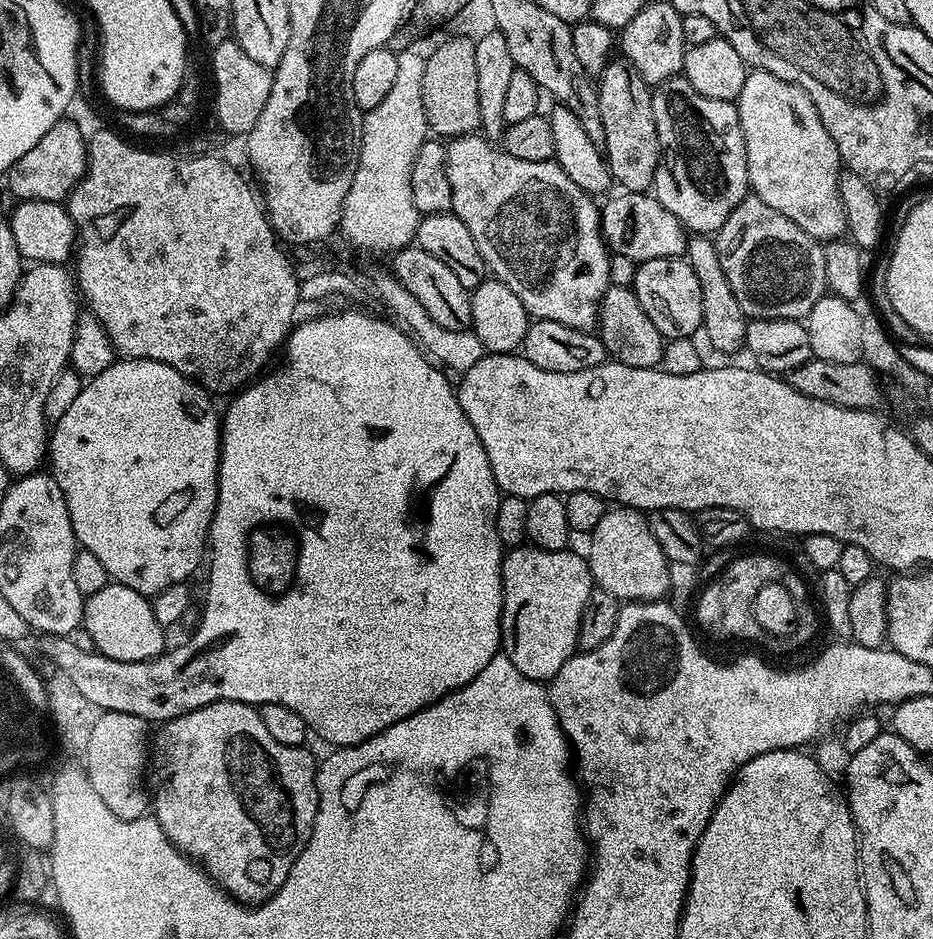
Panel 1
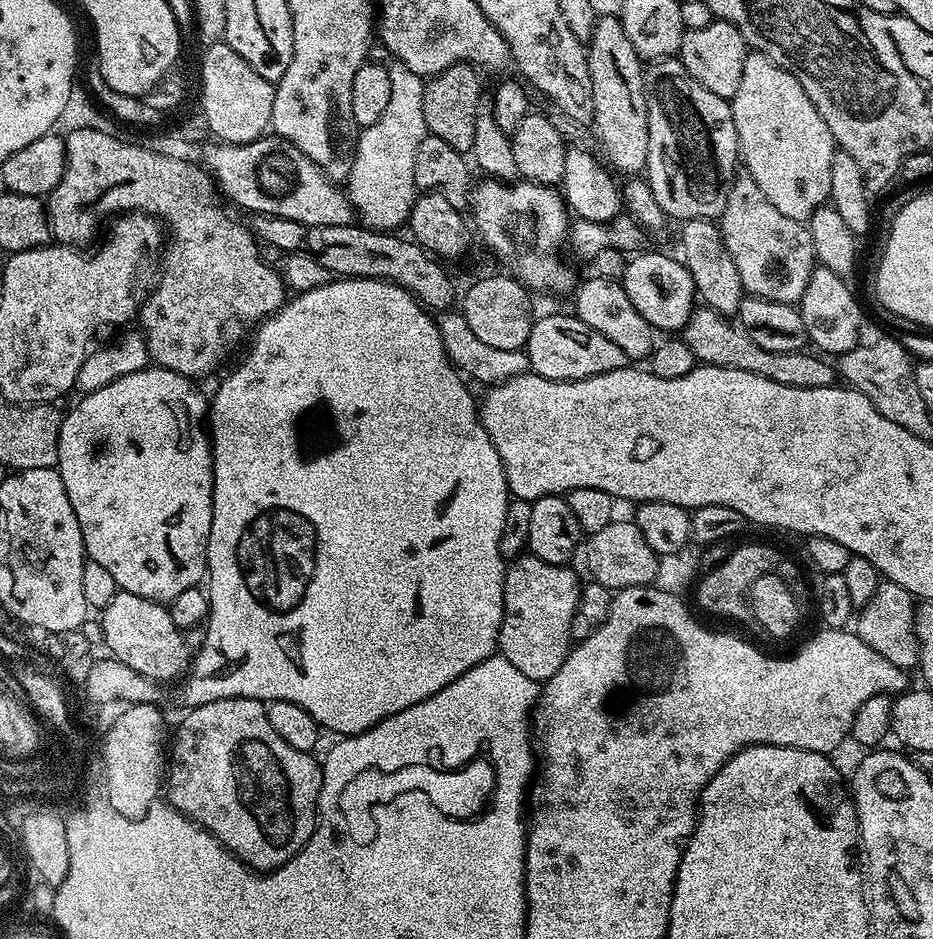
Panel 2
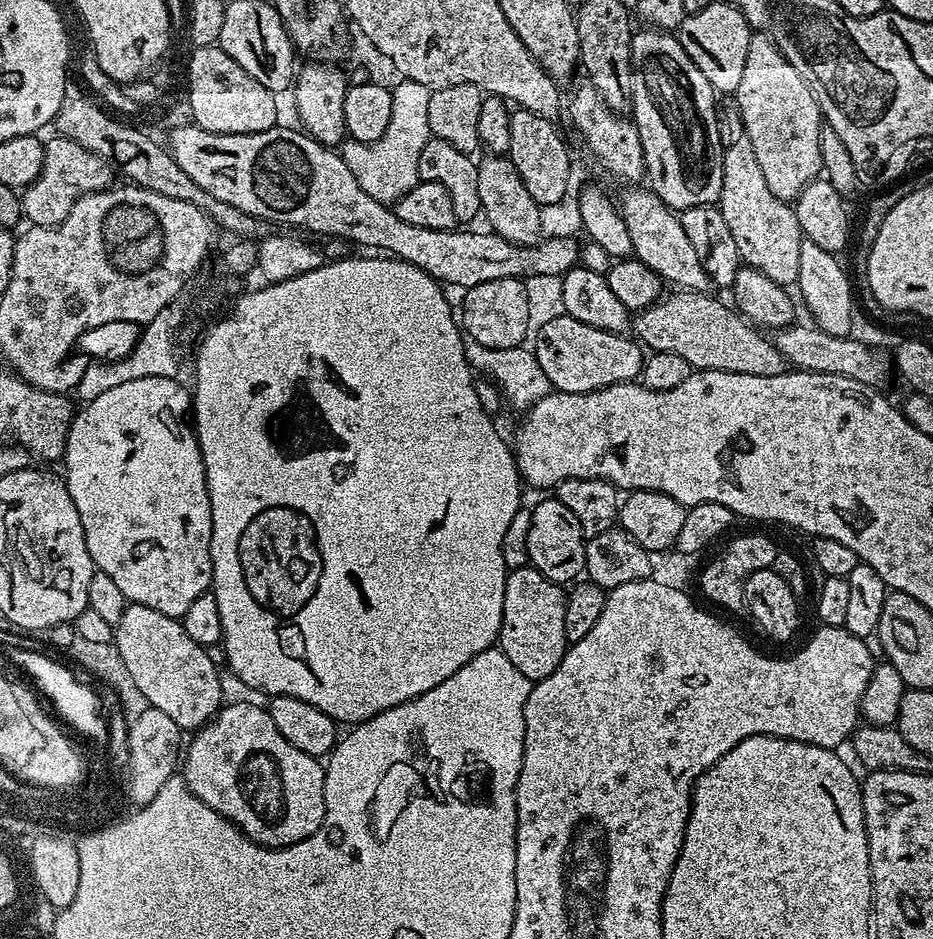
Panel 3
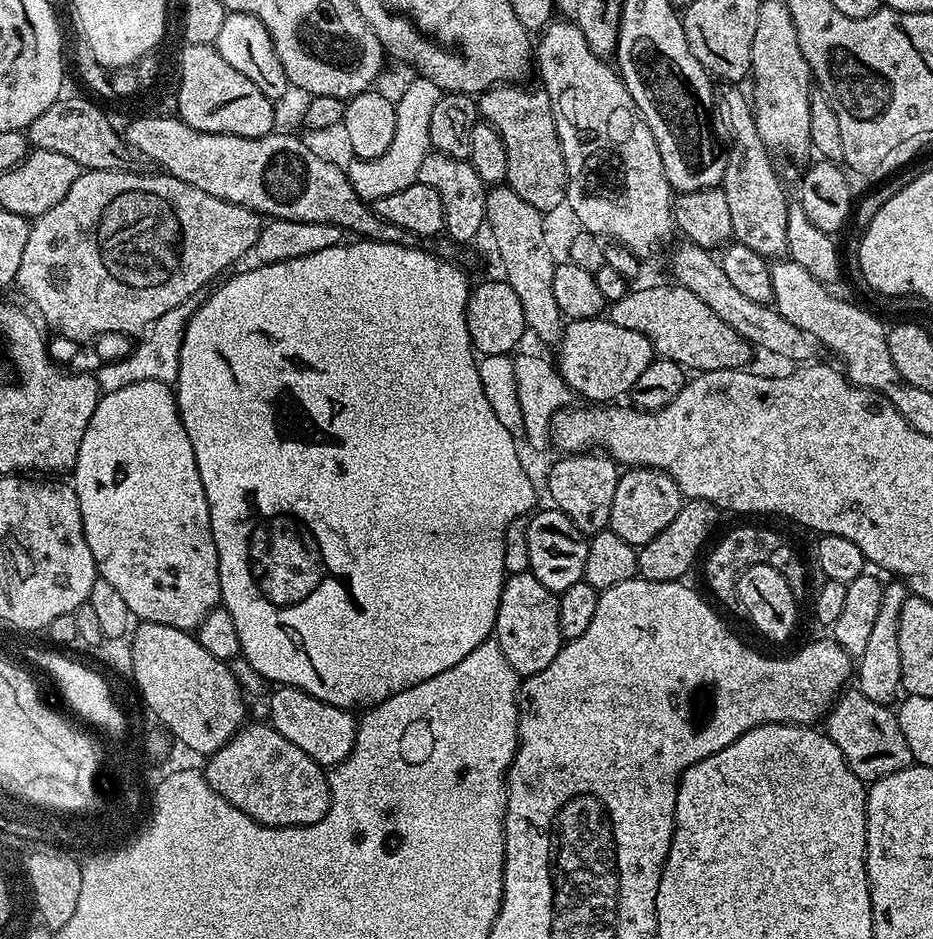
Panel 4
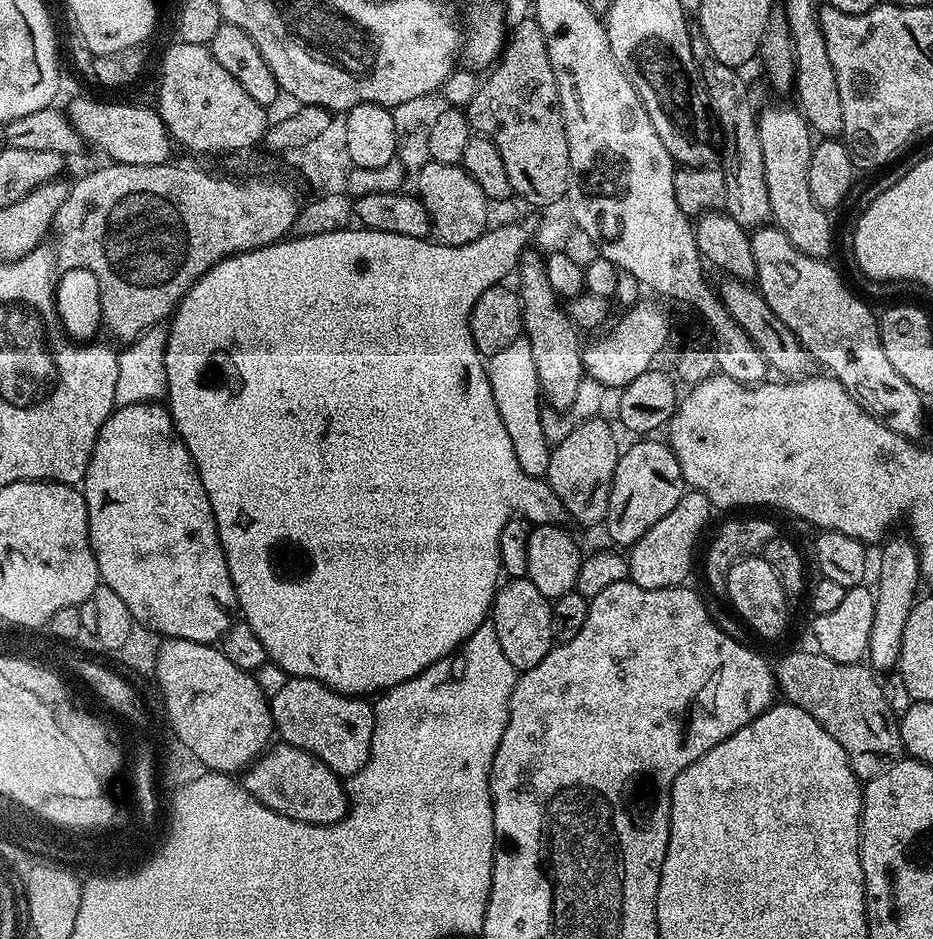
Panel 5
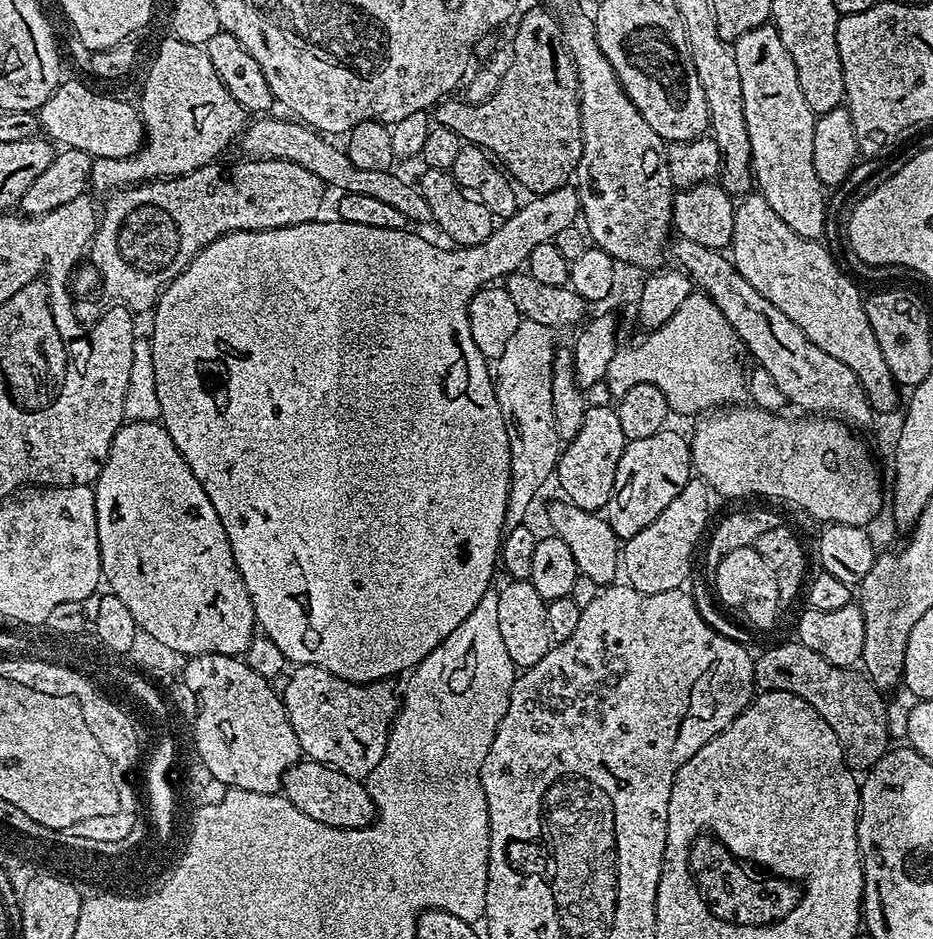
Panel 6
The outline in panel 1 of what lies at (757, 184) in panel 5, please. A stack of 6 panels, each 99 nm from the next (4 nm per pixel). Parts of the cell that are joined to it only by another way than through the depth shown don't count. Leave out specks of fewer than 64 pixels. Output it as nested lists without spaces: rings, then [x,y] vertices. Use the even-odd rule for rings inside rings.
[[[755,194],[744,197],[742,203],[722,222],[722,226],[714,234],[718,262],[726,274],[726,282],[730,282],[730,290],[734,298],[738,298],[738,306],[742,306],[744,315],[749,320],[799,320],[803,321],[814,310],[814,302],[818,302],[828,292],[826,282],[826,258],[824,244],[814,239],[802,226],[794,226],[786,214],[778,214],[771,206],[766,206],[762,198]]]

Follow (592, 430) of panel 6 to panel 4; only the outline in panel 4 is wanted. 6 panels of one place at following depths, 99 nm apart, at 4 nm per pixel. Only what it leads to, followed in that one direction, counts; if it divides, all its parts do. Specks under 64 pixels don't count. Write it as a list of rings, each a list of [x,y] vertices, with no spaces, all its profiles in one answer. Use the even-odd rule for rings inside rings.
[[[579,450],[561,457],[548,472],[551,503],[568,515],[578,531],[591,538],[610,525],[610,510],[614,502],[614,490],[622,475],[621,469],[611,456],[600,450]]]

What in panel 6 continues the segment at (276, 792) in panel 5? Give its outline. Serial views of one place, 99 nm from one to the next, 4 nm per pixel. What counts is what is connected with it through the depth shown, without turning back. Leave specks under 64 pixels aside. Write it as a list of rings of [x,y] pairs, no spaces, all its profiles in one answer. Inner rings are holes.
[[[301,758],[284,775],[282,795],[295,808],[302,810],[302,814],[314,818],[314,822],[322,822],[327,828],[367,828],[376,819],[372,793],[364,780],[356,780],[350,774],[342,774],[342,770],[334,770],[307,758]]]

